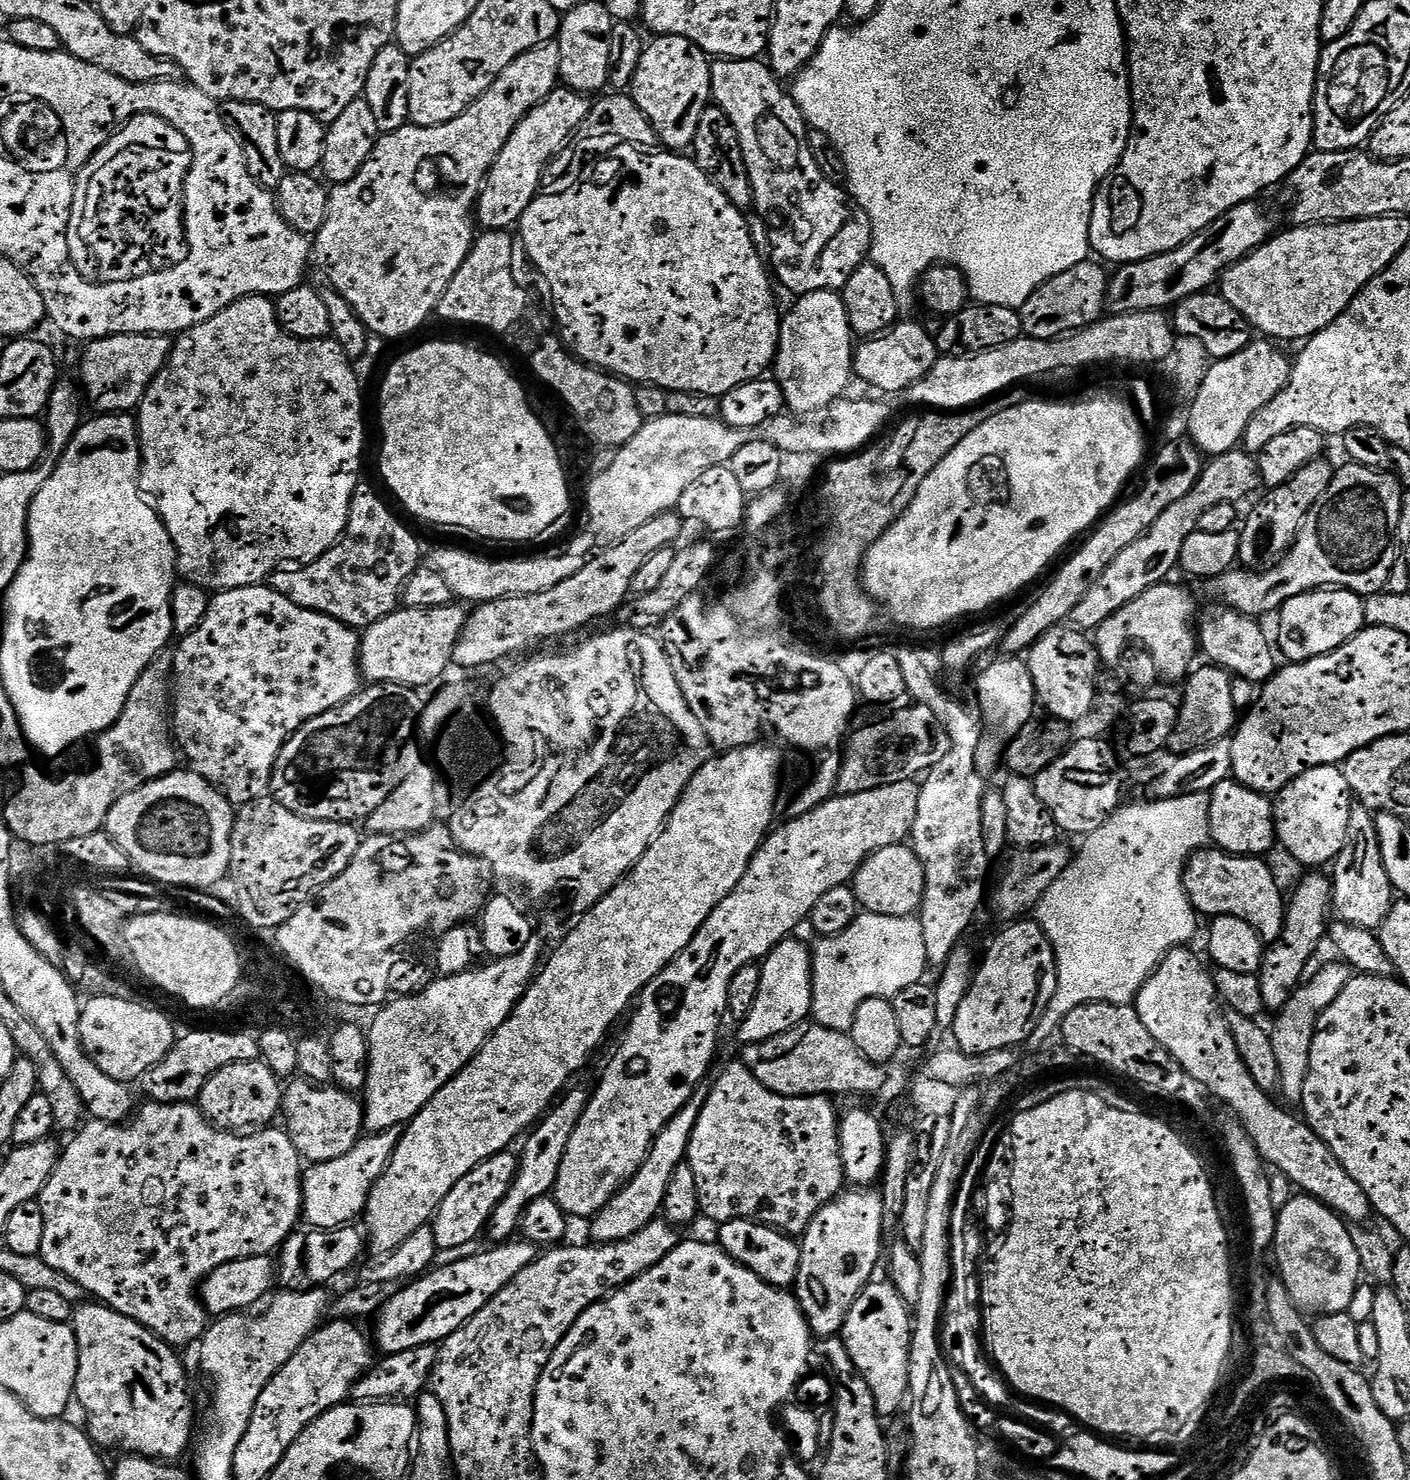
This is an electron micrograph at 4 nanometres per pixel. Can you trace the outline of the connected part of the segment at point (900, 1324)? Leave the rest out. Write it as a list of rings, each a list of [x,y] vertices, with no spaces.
[[[873,1282],[862,1290],[862,1294],[850,1306],[850,1314],[846,1314],[842,1339],[846,1350],[850,1350],[850,1358],[854,1366],[858,1366],[858,1374],[866,1378],[866,1386],[870,1386],[870,1394],[874,1394],[876,1415],[881,1418],[896,1416],[905,1407],[909,1399],[910,1386],[910,1346],[912,1345],[912,1322],[914,1316],[910,1306],[898,1294],[898,1290],[891,1282]]]

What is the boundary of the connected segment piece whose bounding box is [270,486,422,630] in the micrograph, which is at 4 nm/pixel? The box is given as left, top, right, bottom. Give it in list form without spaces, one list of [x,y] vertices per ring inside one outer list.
[[[357,487],[350,502],[348,529],[333,548],[326,550],[314,562],[277,570],[270,577],[270,587],[278,594],[290,598],[290,602],[306,610],[326,614],[357,630],[370,627],[401,607],[406,582],[422,564],[420,544],[416,541],[415,534],[388,509],[388,504],[382,497],[375,496],[370,489],[364,487]]]

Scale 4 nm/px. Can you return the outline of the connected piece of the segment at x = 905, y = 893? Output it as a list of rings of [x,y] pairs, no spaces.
[[[907,843],[891,844],[867,856],[854,877],[856,901],[864,912],[873,912],[875,916],[911,916],[919,913],[923,890],[922,862]]]

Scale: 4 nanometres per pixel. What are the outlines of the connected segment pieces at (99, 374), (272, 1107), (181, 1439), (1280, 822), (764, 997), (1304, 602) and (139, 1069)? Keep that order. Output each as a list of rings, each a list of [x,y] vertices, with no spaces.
[[[122,334],[121,336],[107,336],[101,340],[91,341],[80,360],[80,380],[83,395],[93,404],[100,414],[128,414],[144,400],[144,395],[154,378],[168,365],[168,357],[172,355],[174,340],[172,336],[158,334]]]
[[[263,1059],[226,1066],[208,1079],[200,1091],[198,1107],[204,1117],[218,1128],[256,1130],[271,1125],[282,1108],[281,1077],[274,1075]]]
[[[99,1302],[81,1303],[73,1311],[70,1323],[72,1325],[72,1333],[76,1335],[76,1341],[78,1342],[78,1374],[76,1375],[74,1400],[77,1405],[80,1403],[80,1408],[84,1411],[85,1418],[88,1419],[86,1431],[92,1437],[92,1443],[100,1450],[105,1450],[104,1448],[121,1448],[119,1450],[121,1453],[146,1456],[150,1460],[179,1461],[179,1456],[187,1450],[188,1443],[192,1440],[192,1396],[188,1393],[188,1372],[184,1369],[183,1362],[180,1361],[181,1353],[173,1348],[171,1344],[158,1339],[149,1328],[143,1328],[138,1322],[118,1314],[107,1304]]]
[[[1327,764],[1306,770],[1294,778],[1283,792],[1279,793],[1274,804],[1276,810],[1276,839],[1279,847],[1284,847],[1300,864],[1309,864],[1309,869],[1316,870],[1319,864],[1331,865],[1348,842],[1348,827],[1354,807],[1352,791],[1348,789],[1348,780],[1344,777],[1343,767]]]
[[[789,938],[776,945],[771,954],[765,956],[760,964],[762,982],[758,986],[758,998],[754,998],[754,1006],[750,1006],[750,1014],[745,1016],[740,1028],[740,1040],[744,1044],[759,1046],[764,1040],[774,1038],[791,1028],[805,1023],[812,1014],[812,954],[809,945],[804,945],[797,938]]]
[[[1347,588],[1298,594],[1280,607],[1278,619],[1280,619],[1278,648],[1283,655],[1285,652],[1288,655],[1287,659],[1292,662],[1330,654],[1342,647],[1346,641],[1353,640],[1366,627],[1363,599],[1356,592],[1348,591]]]
[[[93,996],[83,1001],[81,1010],[81,1040],[89,1058],[110,1078],[123,1082],[139,1081],[143,1078],[154,1065],[162,1062],[162,1058],[166,1058],[166,1054],[178,1039],[178,1031],[176,1032],[171,1018],[166,1013],[136,1003],[135,999],[123,1000],[109,996]]]

